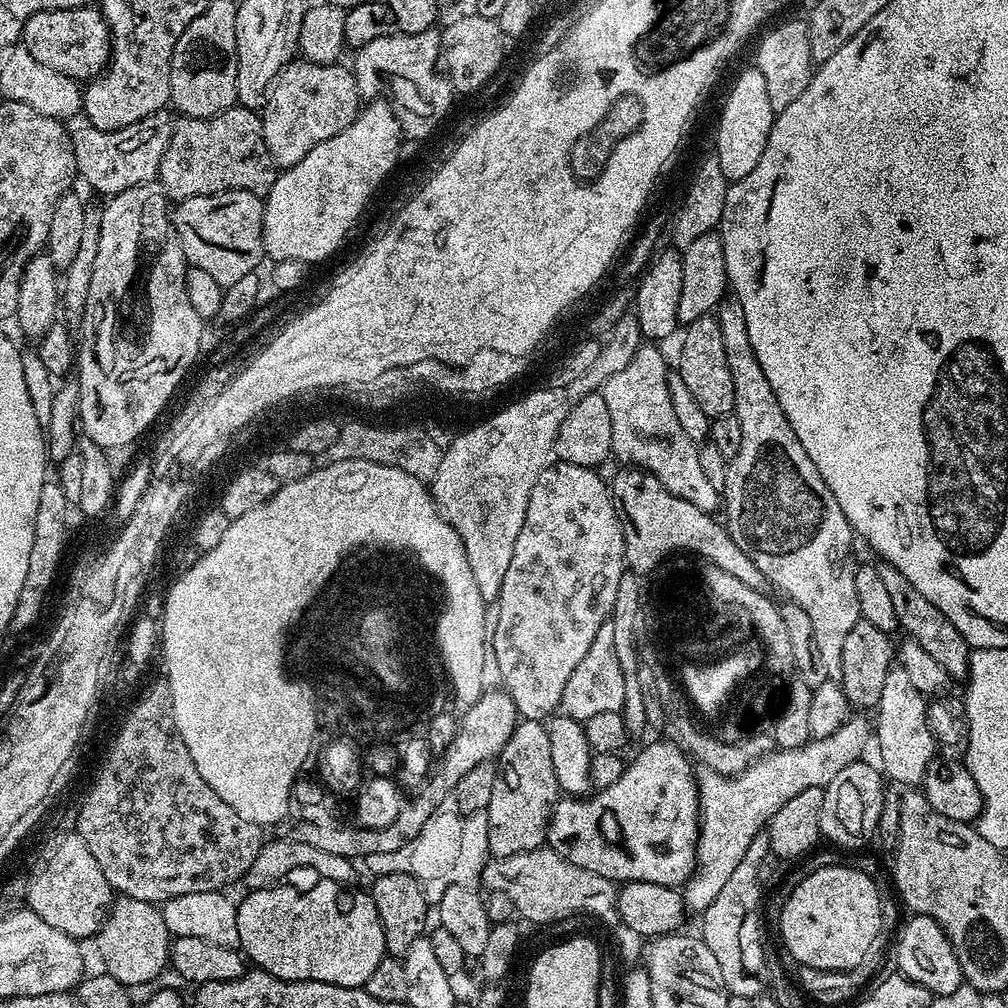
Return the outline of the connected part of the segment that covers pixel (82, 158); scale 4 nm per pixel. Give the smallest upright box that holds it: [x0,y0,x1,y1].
[71,110,173,198]

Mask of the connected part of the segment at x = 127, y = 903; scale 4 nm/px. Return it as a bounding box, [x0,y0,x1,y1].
[94,896,170,986]

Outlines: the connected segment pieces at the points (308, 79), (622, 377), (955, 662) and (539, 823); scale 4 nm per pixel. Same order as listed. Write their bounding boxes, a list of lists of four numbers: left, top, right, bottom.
[[262,58,362,169],[602,342,722,513],[876,562,970,681],[486,719,561,857]]

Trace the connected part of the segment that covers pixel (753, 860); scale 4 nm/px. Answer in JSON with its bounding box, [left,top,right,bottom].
[702,831,770,996]

